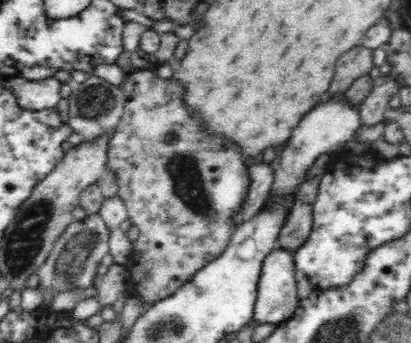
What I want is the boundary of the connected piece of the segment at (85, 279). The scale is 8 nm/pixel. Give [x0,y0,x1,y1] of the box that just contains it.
[38,214,110,292]

